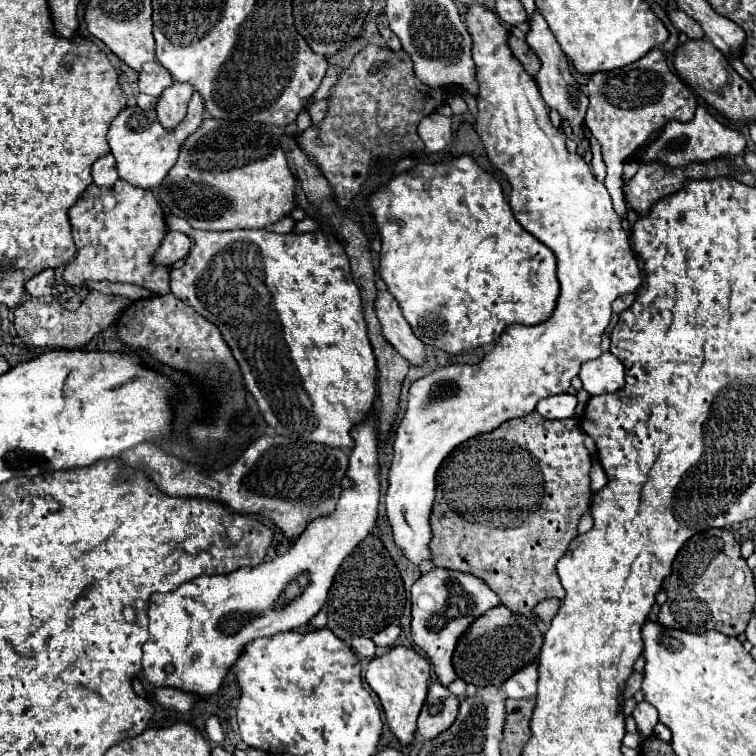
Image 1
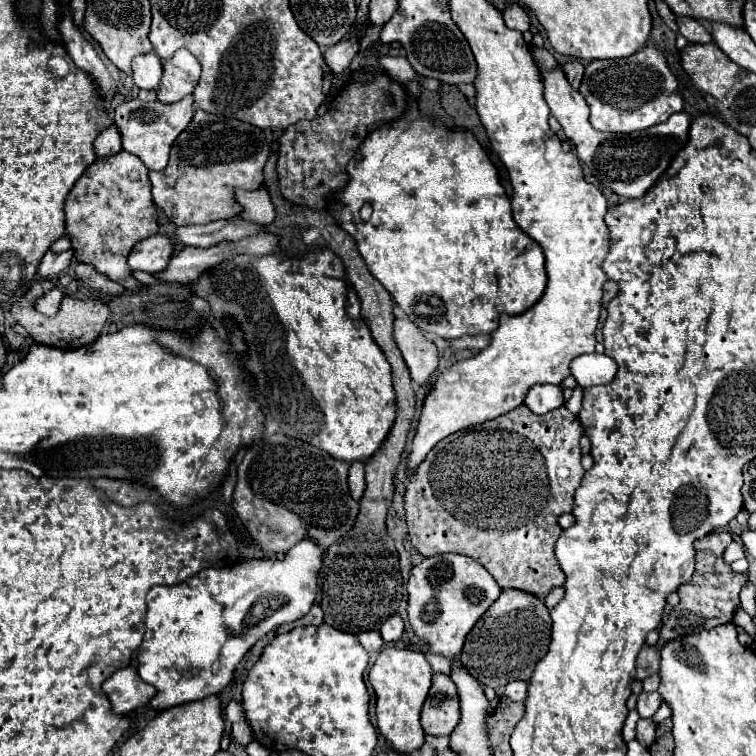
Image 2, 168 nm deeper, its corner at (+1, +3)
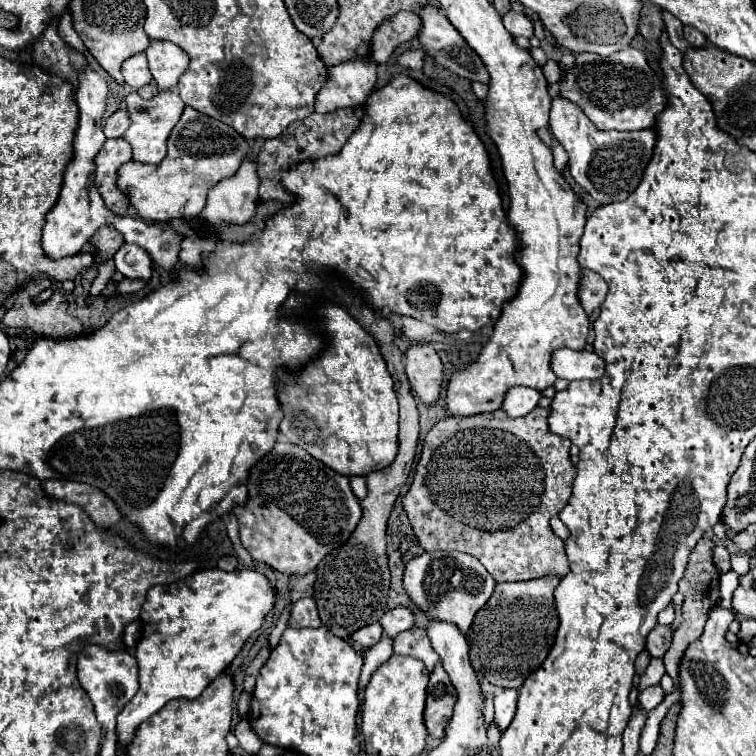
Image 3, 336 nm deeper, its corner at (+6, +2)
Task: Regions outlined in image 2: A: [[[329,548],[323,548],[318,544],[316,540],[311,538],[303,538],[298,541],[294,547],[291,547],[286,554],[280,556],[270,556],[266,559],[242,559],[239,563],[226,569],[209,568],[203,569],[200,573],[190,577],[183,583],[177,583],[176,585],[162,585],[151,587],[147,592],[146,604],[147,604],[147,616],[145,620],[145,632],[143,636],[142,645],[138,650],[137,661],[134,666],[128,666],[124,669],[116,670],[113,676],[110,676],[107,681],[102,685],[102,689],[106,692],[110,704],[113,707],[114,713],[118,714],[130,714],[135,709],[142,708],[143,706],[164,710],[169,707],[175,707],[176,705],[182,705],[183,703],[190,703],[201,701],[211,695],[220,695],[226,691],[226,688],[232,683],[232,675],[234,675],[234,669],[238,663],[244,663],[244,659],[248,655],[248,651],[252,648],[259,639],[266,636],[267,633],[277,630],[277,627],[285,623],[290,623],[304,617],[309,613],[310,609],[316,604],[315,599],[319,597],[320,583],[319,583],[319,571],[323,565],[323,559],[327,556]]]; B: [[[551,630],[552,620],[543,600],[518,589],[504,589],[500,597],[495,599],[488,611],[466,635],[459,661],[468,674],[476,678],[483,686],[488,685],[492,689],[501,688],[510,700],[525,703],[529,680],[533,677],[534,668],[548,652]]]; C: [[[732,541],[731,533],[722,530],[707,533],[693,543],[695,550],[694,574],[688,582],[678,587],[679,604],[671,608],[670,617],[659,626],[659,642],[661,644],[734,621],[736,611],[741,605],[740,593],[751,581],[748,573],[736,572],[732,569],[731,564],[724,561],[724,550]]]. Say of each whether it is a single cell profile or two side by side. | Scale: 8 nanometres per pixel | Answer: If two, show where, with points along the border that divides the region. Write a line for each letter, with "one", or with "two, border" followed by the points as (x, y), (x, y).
A: two, border (135, 666), (137, 674), (156, 690), (156, 694), (149, 701), (148, 706)
B: two, border (528, 682), (523, 679), (514, 679), (501, 688)
C: one

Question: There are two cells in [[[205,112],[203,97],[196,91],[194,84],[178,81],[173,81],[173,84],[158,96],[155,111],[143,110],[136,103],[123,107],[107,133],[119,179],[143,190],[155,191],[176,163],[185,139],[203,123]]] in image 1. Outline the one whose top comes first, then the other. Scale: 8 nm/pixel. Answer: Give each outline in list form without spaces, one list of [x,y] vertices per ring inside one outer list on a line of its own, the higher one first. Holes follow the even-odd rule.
[[[173,81],[173,84],[158,96],[155,107],[159,123],[167,131],[172,131],[180,122],[183,121],[184,115],[187,114],[188,104],[194,96],[196,89],[190,82]]]
[[[195,91],[183,121],[174,130],[167,131],[159,123],[156,111],[143,110],[136,103],[123,107],[112,121],[107,133],[110,152],[115,157],[119,179],[126,180],[129,184],[134,184],[143,190],[155,191],[176,163],[185,139],[203,123],[205,112],[203,97]]]

